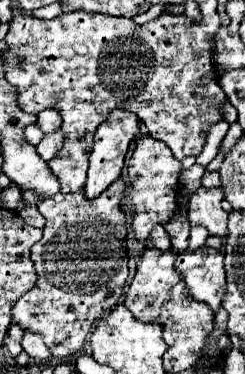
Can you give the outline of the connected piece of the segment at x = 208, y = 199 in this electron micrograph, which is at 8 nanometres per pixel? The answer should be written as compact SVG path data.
M200 187L198 191L194 191L188 203L190 225L202 225L210 231L210 235L220 235L222 239L226 239L228 213L222 209L222 201L224 201L222 187L214 187L214 189Z

